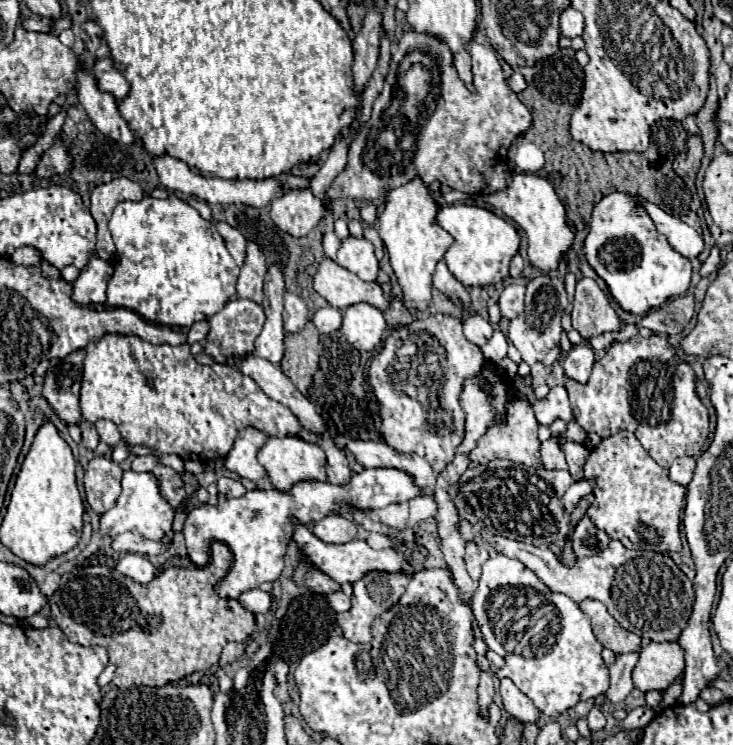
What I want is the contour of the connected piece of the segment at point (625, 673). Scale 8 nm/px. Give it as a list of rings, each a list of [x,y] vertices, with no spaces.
[[[630,652],[630,654],[620,654],[616,662],[610,666],[610,688],[608,692],[604,692],[608,704],[618,704],[630,694],[630,690],[634,688],[632,670],[636,662],[638,662],[638,652]]]

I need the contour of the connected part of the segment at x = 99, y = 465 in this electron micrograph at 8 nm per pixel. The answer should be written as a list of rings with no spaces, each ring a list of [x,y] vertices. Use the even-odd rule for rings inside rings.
[[[96,456],[90,460],[88,470],[84,474],[84,488],[88,504],[94,512],[102,514],[108,508],[112,508],[112,504],[120,496],[120,480],[122,480],[120,464],[104,456]]]

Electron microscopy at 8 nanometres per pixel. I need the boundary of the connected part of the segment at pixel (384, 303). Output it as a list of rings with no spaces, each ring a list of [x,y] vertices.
[[[330,258],[322,260],[318,266],[314,290],[340,310],[358,302],[368,302],[380,310],[388,310],[392,302],[392,296],[386,294],[378,282],[364,282]]]

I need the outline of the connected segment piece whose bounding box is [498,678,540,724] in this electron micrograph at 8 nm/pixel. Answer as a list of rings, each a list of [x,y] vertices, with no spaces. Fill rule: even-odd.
[[[508,678],[500,680],[500,696],[502,696],[502,704],[508,710],[510,716],[518,718],[520,722],[528,724],[528,722],[538,722],[540,712],[536,710],[536,706],[532,704],[532,700],[528,696],[524,696]]]

